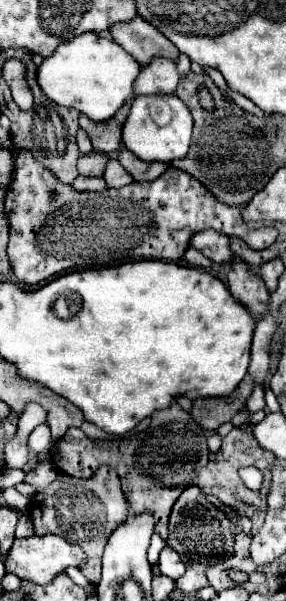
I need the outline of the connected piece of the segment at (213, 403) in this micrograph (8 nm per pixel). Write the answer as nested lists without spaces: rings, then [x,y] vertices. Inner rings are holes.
[[[246,375],[240,387],[230,397],[216,397],[216,399],[198,399],[194,401],[192,417],[210,431],[216,431],[220,425],[230,423],[232,417],[246,405],[246,399],[252,391],[252,379]]]

